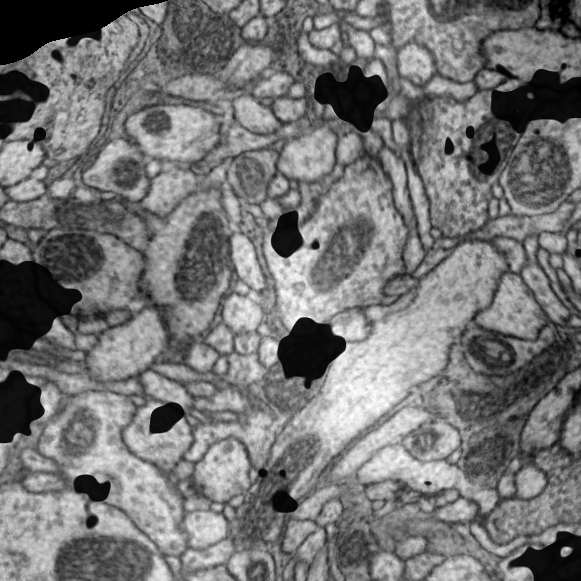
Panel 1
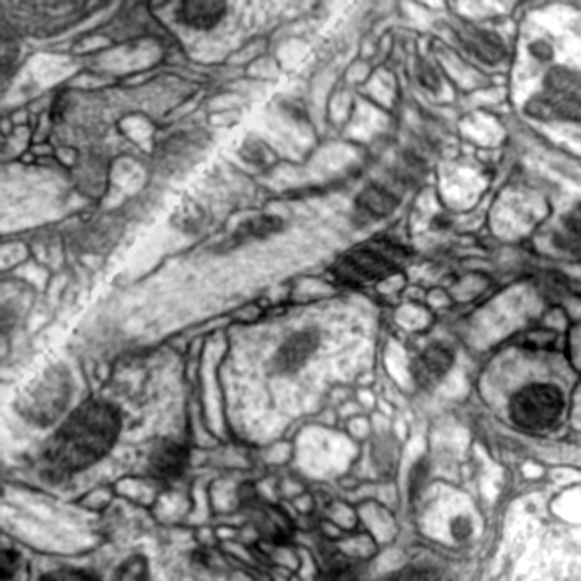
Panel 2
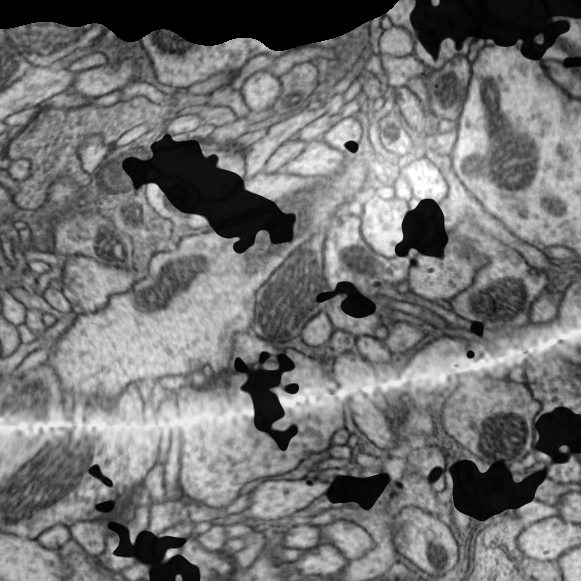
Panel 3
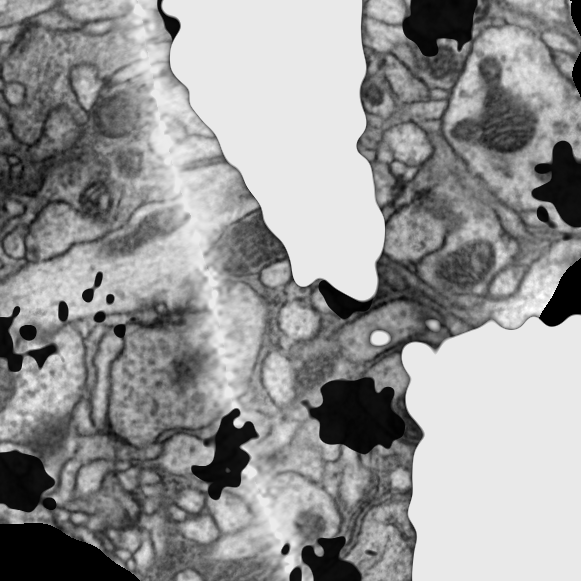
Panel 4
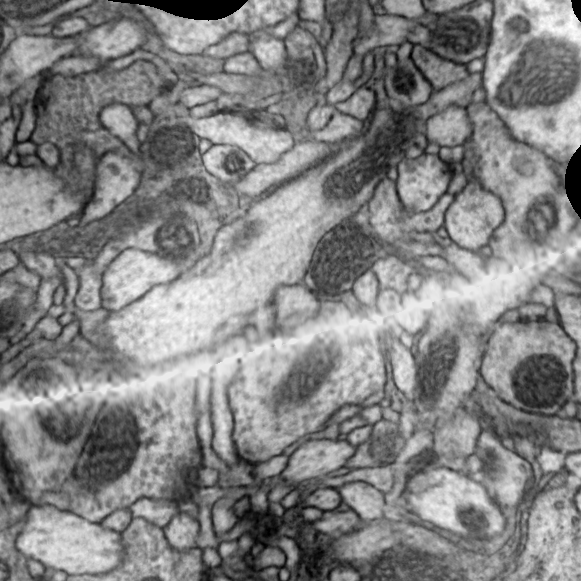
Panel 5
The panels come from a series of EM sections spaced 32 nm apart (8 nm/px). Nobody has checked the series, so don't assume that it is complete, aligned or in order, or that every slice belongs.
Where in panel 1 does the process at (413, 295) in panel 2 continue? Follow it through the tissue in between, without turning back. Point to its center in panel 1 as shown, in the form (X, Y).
(248, 341)

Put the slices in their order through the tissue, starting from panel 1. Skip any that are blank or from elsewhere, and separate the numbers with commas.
1, 5, 2, 4, 3

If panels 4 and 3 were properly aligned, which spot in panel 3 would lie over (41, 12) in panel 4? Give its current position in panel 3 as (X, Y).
(58, 93)

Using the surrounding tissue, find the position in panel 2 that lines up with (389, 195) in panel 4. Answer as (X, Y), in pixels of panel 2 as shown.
(485, 180)

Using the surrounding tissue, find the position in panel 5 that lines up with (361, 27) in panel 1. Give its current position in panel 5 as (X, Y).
(229, 566)

